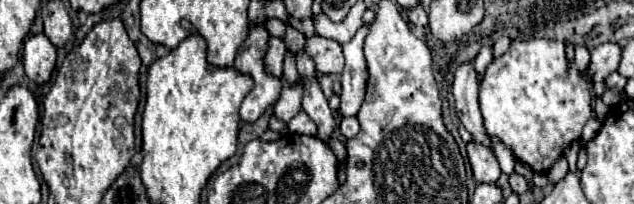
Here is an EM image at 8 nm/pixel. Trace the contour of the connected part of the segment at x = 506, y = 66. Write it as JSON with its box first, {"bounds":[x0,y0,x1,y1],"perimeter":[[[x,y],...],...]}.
{"bounds":[479,38,593,174],"perimeter":[[[549,38],[513,40],[511,48],[487,66],[485,76],[479,84],[479,104],[487,134],[499,138],[515,158],[519,158],[537,174],[547,172],[553,166],[553,162],[561,158],[573,142],[581,140],[583,126],[593,116],[591,84],[587,76],[577,70],[573,60],[567,58],[565,42]]]}

